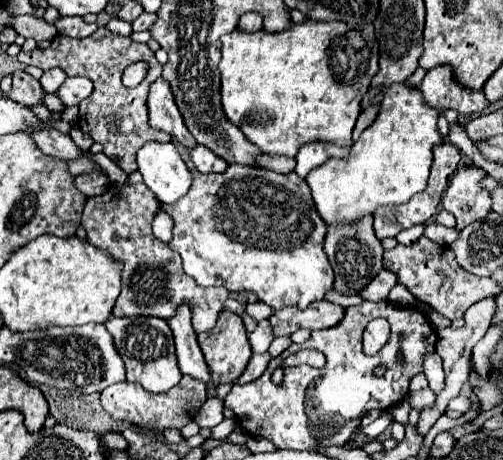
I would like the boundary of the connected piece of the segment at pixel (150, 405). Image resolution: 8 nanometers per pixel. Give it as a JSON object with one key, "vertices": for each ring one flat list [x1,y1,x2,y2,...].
{"vertices":[[184,375,178,385,174,385,168,393,160,393,160,395,148,393,140,385,128,381,110,385,108,389,102,391,102,407,106,409,106,413,110,413,114,421,128,423,154,433,162,433,164,429,184,427,200,411,204,401,206,401,206,385,190,375]]}

